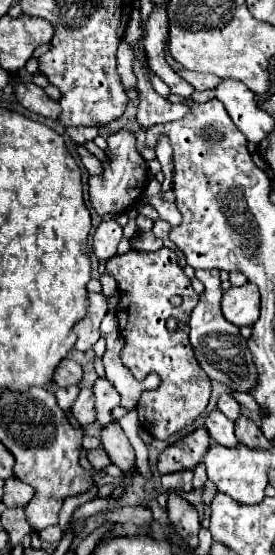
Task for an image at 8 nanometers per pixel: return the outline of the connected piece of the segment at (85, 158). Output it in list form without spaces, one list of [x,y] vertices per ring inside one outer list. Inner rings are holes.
[[[78,147],[78,155],[80,155],[80,159],[82,159],[82,163],[84,163],[84,167],[86,167],[86,171],[92,175],[92,177],[96,177],[96,175],[102,175],[102,171],[104,171],[104,167],[102,167],[102,161],[100,159],[96,159],[86,147]]]

